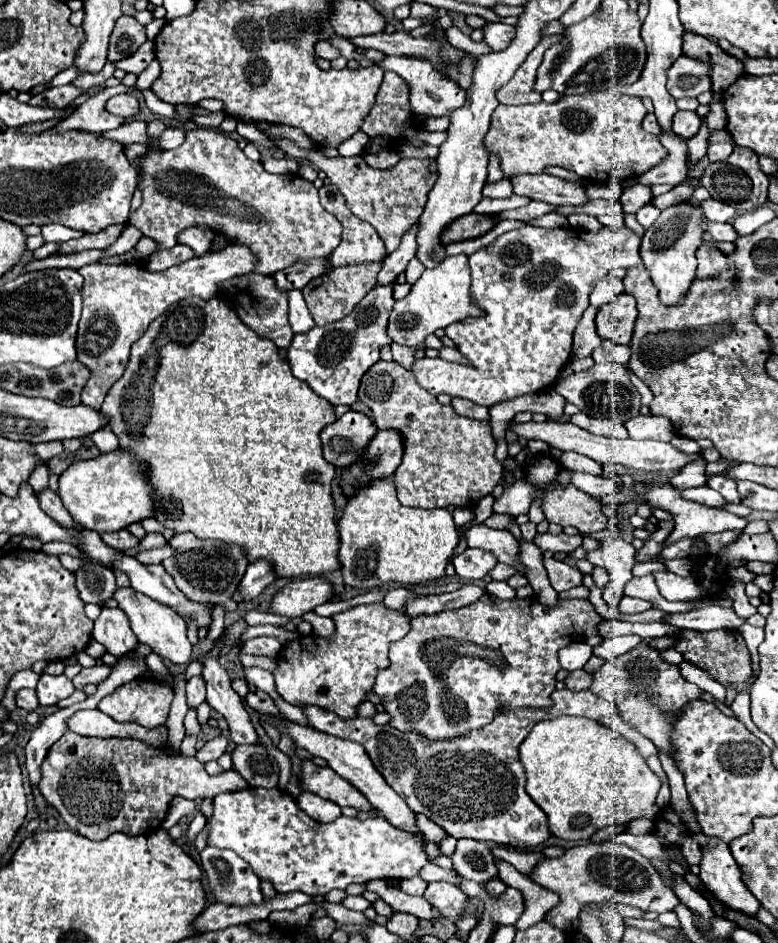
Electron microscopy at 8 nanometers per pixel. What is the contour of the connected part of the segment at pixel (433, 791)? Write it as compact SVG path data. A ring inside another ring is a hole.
M555 691L551 709L517 709L513 713L503 713L485 729L449 741L429 741L419 733L401 733L389 725L375 725L371 719L341 719L333 711L317 705L299 707L311 727L363 745L389 787L405 799L415 813L427 815L447 829L451 837L471 837L513 847L539 847L551 835L543 809L526 793L525 772L517 753L517 747L541 719L555 719L559 715L589 717L625 735L643 759L657 755L655 745L647 737L641 737L641 733L621 721L613 701L595 697L591 691Z

